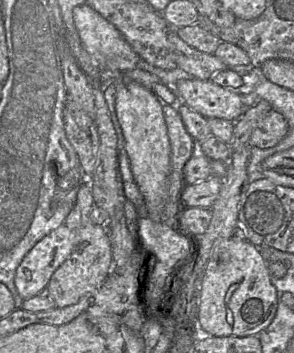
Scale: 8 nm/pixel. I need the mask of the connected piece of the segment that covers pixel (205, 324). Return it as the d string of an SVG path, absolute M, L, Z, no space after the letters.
M229 237L215 242L207 263L197 310L199 334L215 337L257 336L273 320L278 306L268 263L259 247L247 239Z

